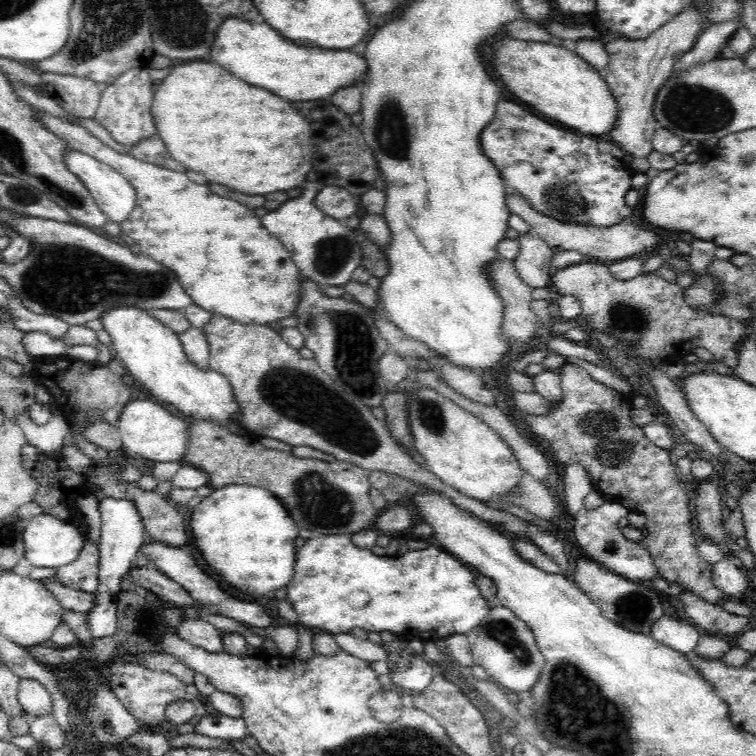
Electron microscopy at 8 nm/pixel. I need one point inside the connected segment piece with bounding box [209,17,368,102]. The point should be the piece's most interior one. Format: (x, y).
(255, 52)

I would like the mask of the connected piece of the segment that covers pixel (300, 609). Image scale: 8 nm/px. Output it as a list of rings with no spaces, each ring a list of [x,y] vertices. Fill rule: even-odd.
[[[333,534],[332,536],[326,535],[324,538],[318,536],[318,538],[312,538],[312,540],[306,540],[301,548],[296,550],[296,562],[294,564],[294,574],[290,579],[290,582],[286,584],[287,595],[286,600],[291,602],[296,614],[298,615],[298,622],[304,626],[310,626],[312,628],[319,628],[321,631],[332,633],[333,635],[340,633],[349,633],[354,627],[364,628],[367,632],[391,632],[395,636],[404,637],[405,639],[421,639],[423,642],[437,641],[439,639],[446,639],[450,634],[467,634],[474,627],[478,626],[478,622],[485,616],[488,616],[490,610],[494,606],[498,605],[496,599],[489,600],[485,598],[485,595],[480,594],[481,590],[478,590],[478,585],[474,574],[462,564],[462,560],[454,557],[450,553],[446,552],[439,546],[431,546],[421,550],[410,550],[404,553],[404,556],[388,556],[388,555],[375,555],[371,550],[362,549],[359,546],[354,545],[351,537],[346,534]],[[354,592],[364,592],[368,596],[368,603],[356,604],[354,600]]]

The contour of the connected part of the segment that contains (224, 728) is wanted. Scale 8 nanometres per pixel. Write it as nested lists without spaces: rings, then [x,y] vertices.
[[[218,713],[202,717],[194,733],[220,740],[242,740],[248,733],[242,718],[229,718]]]

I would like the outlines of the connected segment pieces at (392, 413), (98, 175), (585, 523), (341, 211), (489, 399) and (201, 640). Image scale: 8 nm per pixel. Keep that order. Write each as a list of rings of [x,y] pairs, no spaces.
[[[389,391],[382,399],[381,405],[384,408],[384,423],[391,434],[391,437],[398,443],[400,449],[412,451],[414,437],[411,436],[407,422],[407,401],[403,398],[402,391]]]
[[[70,149],[68,152],[68,170],[77,178],[82,180],[90,195],[94,198],[96,205],[102,210],[102,213],[108,218],[108,221],[117,223],[126,221],[134,211],[136,205],[136,192],[128,180],[118,171],[114,171],[106,163],[92,158],[78,150]]]
[[[606,501],[596,510],[580,509],[575,516],[574,532],[580,546],[586,550],[592,560],[613,570],[631,581],[648,583],[652,578],[658,578],[658,569],[653,563],[651,554],[641,542],[628,540],[620,531],[619,520],[625,515],[626,508],[620,503]]]
[[[325,186],[314,198],[314,205],[327,216],[344,222],[356,213],[356,202],[353,195],[338,186]]]
[[[450,362],[441,364],[438,371],[440,371],[441,379],[449,387],[466,398],[486,406],[498,406],[494,392],[486,388],[479,374],[471,373],[468,369],[459,368],[459,366],[452,365]]]
[[[186,618],[178,626],[176,633],[191,646],[203,649],[206,653],[219,654],[225,650],[222,633],[204,619]]]

